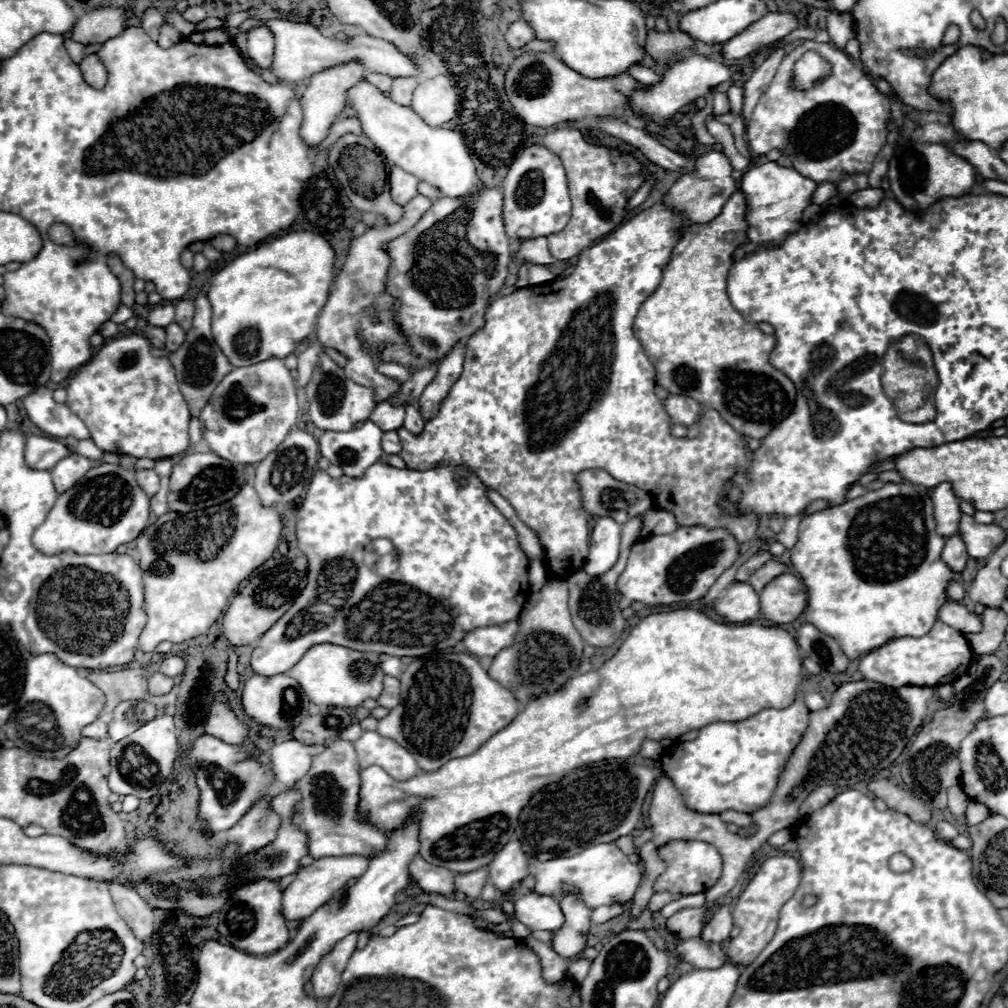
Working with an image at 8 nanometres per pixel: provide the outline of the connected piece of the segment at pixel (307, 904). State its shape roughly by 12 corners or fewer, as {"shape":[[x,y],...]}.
{"shape":[[368,855],[324,857],[284,889],[286,919],[306,919],[350,879]]}

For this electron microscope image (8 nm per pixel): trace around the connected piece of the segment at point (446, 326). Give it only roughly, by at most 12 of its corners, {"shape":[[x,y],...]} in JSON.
{"shape":[[500,187],[440,197],[386,245],[420,369],[484,325],[510,241]]}

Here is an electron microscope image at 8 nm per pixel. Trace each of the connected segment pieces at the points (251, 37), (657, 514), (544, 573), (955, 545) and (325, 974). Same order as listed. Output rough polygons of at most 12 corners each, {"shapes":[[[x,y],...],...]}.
{"shapes":[[[266,27],[248,33],[248,57],[268,69],[274,33]],[[654,509],[644,515],[644,533],[660,535],[676,529],[670,511]],[[544,559],[530,561],[530,587],[542,589],[548,569]],[[960,533],[948,537],[944,561],[962,571],[968,553]],[[350,933],[320,959],[310,977],[318,999],[340,985],[348,957],[356,949]]]}

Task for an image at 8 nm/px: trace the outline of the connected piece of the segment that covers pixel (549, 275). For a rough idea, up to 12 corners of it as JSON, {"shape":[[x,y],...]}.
{"shape":[[544,265],[530,269],[530,285],[532,281],[548,283],[554,281],[554,273]]}

